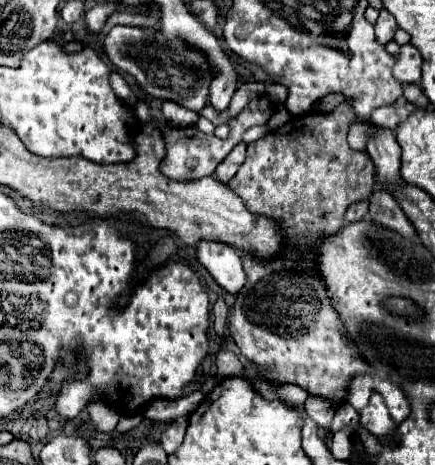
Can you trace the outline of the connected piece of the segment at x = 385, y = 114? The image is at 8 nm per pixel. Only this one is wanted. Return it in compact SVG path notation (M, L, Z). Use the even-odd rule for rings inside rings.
M383 106L383 108L375 108L375 112L371 114L371 122L375 122L377 126L397 126L399 124L399 116L395 114L395 106Z

